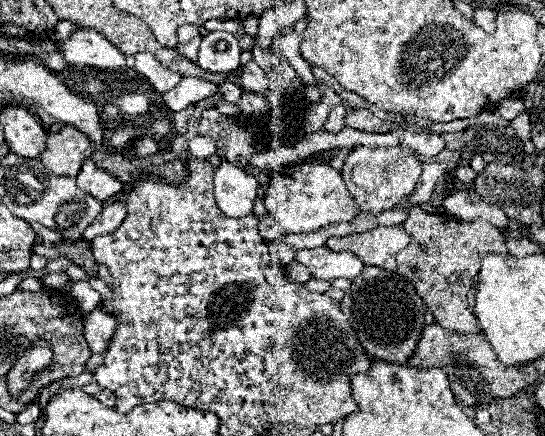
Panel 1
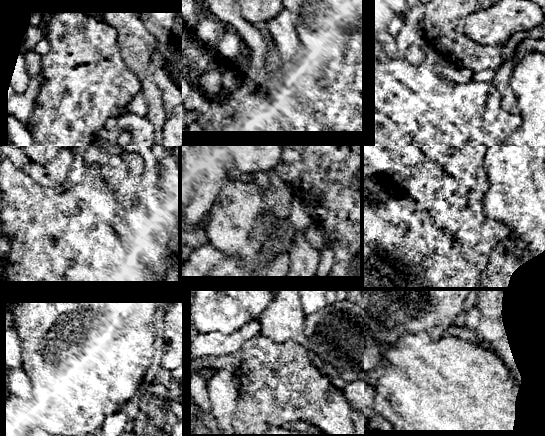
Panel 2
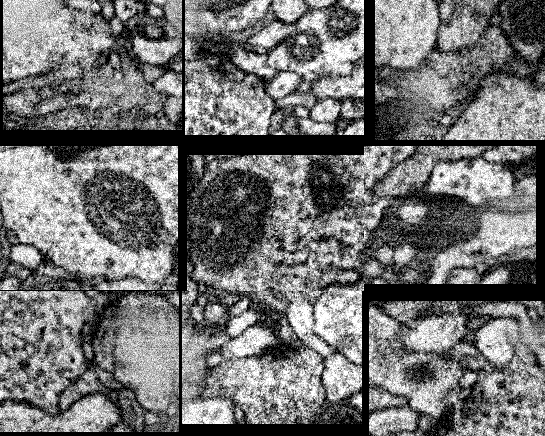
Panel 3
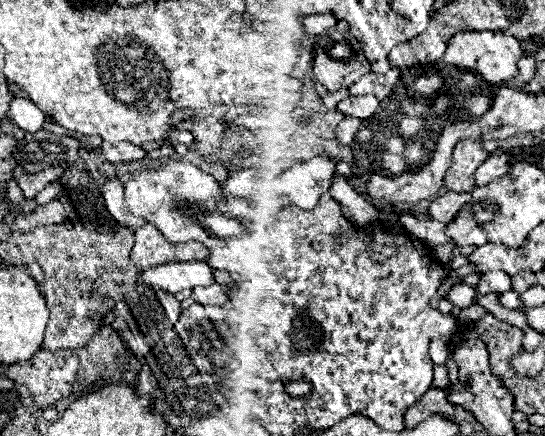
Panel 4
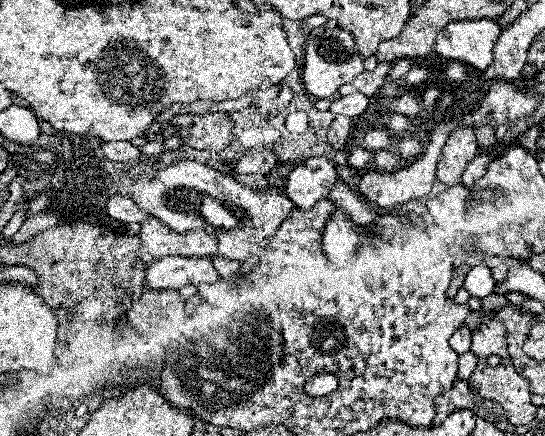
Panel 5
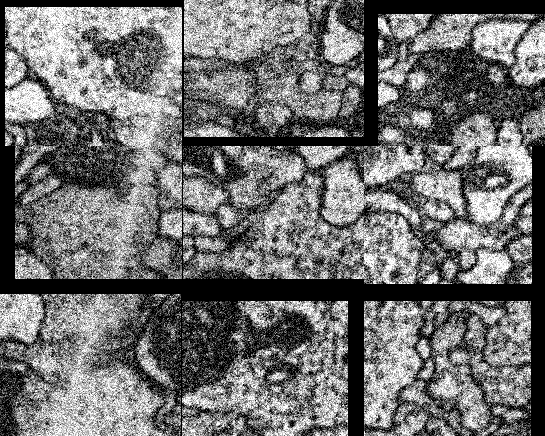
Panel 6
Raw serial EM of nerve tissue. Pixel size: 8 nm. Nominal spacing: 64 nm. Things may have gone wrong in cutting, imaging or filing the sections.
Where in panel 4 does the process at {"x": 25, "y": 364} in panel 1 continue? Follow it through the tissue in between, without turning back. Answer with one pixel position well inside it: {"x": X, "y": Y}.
{"x": 491, "y": 407}

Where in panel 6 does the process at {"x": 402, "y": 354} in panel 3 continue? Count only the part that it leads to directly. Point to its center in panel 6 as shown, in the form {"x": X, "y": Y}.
{"x": 256, "y": 169}

